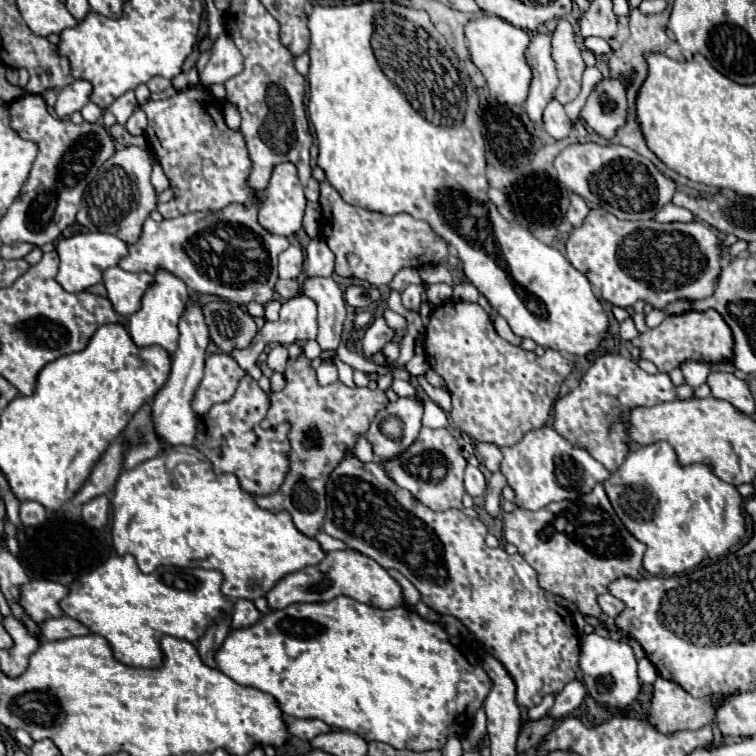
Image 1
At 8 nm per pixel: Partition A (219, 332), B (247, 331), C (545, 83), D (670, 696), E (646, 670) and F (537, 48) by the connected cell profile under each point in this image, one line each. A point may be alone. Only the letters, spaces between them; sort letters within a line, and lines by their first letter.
A B
C F
D
E

